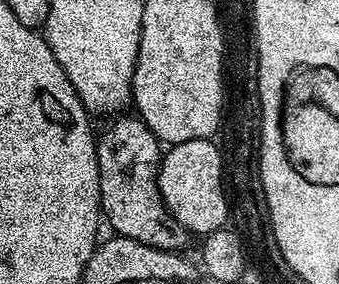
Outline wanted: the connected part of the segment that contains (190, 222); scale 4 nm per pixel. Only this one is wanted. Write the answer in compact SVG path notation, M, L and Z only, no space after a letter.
M210 138L174 143L159 163L159 191L169 212L192 235L206 236L228 225L228 198L223 186L223 158Z

